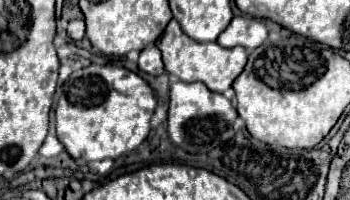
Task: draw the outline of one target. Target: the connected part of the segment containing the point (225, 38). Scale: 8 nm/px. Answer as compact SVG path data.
M234 17L230 25L222 31L218 37L218 45L222 47L244 47L244 49L256 49L262 45L268 37L268 29L260 19L252 17Z

